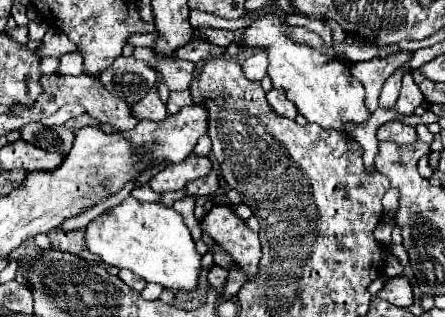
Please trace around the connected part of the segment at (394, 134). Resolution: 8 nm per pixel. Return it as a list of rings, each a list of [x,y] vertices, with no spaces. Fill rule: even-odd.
[[[388,121],[378,129],[378,139],[380,141],[392,141],[398,145],[412,145],[418,141],[416,129],[402,123],[402,121]]]

